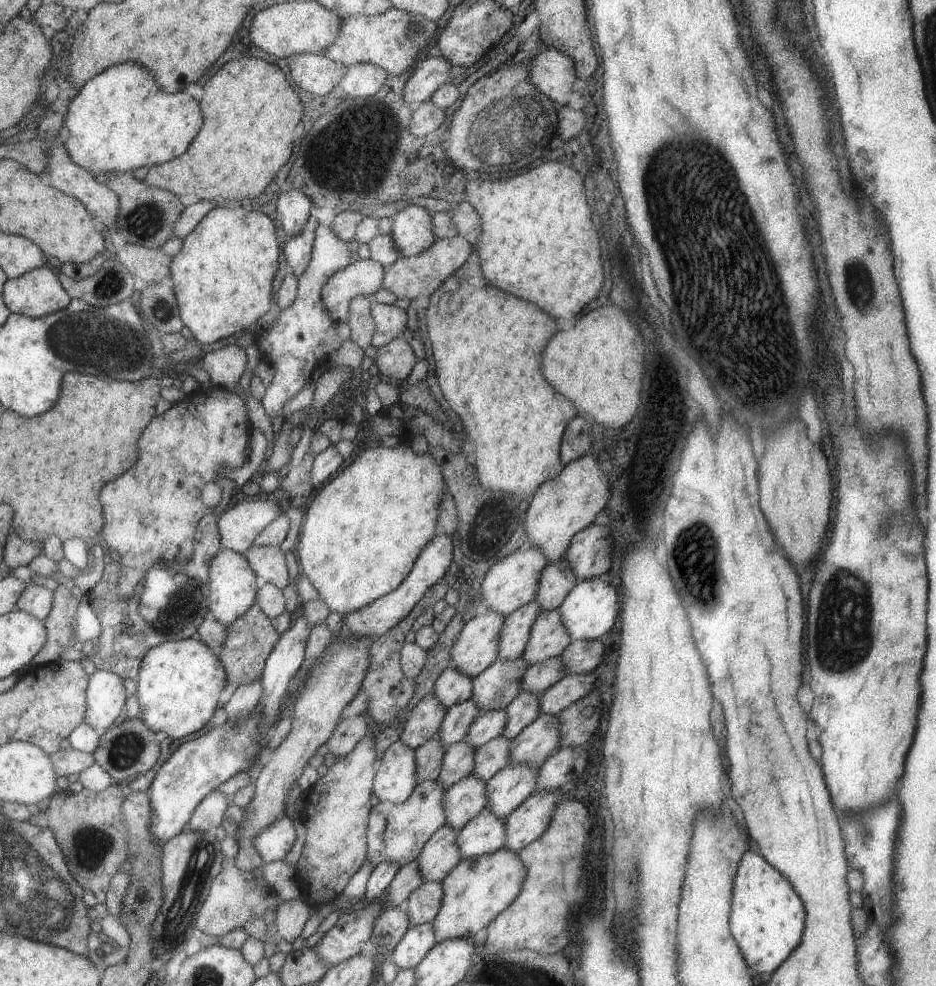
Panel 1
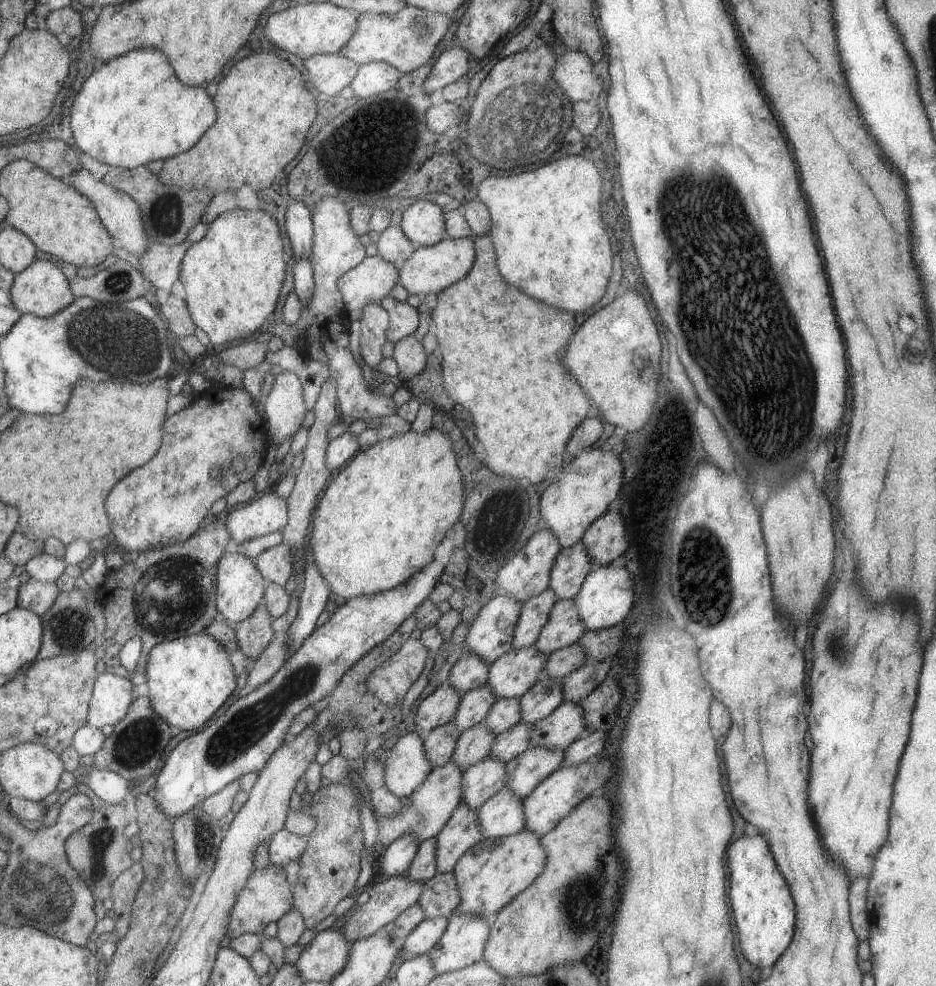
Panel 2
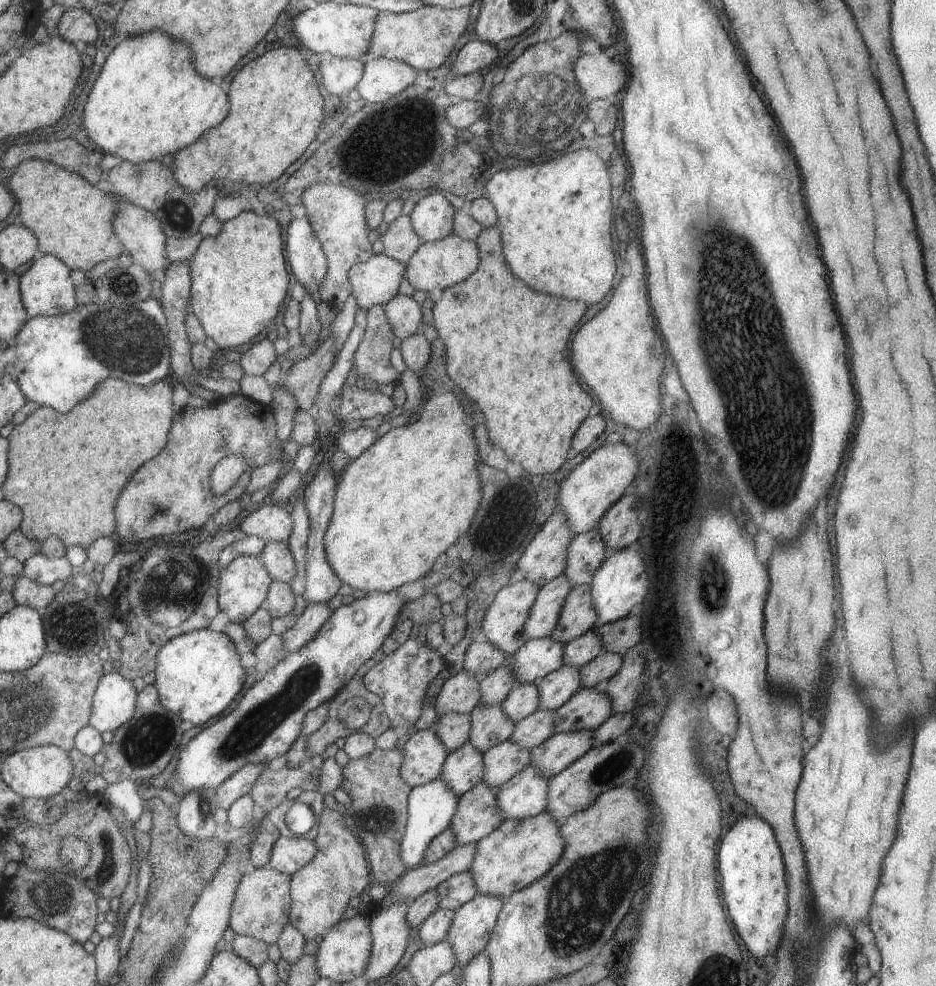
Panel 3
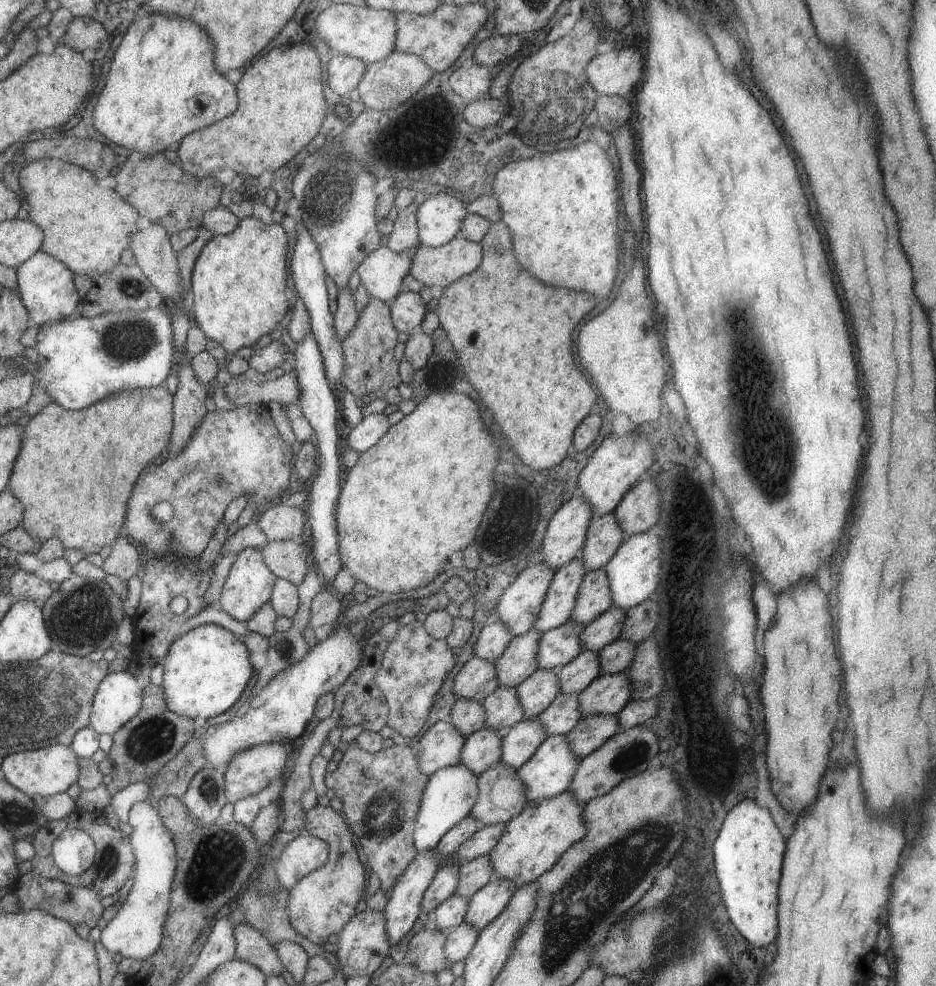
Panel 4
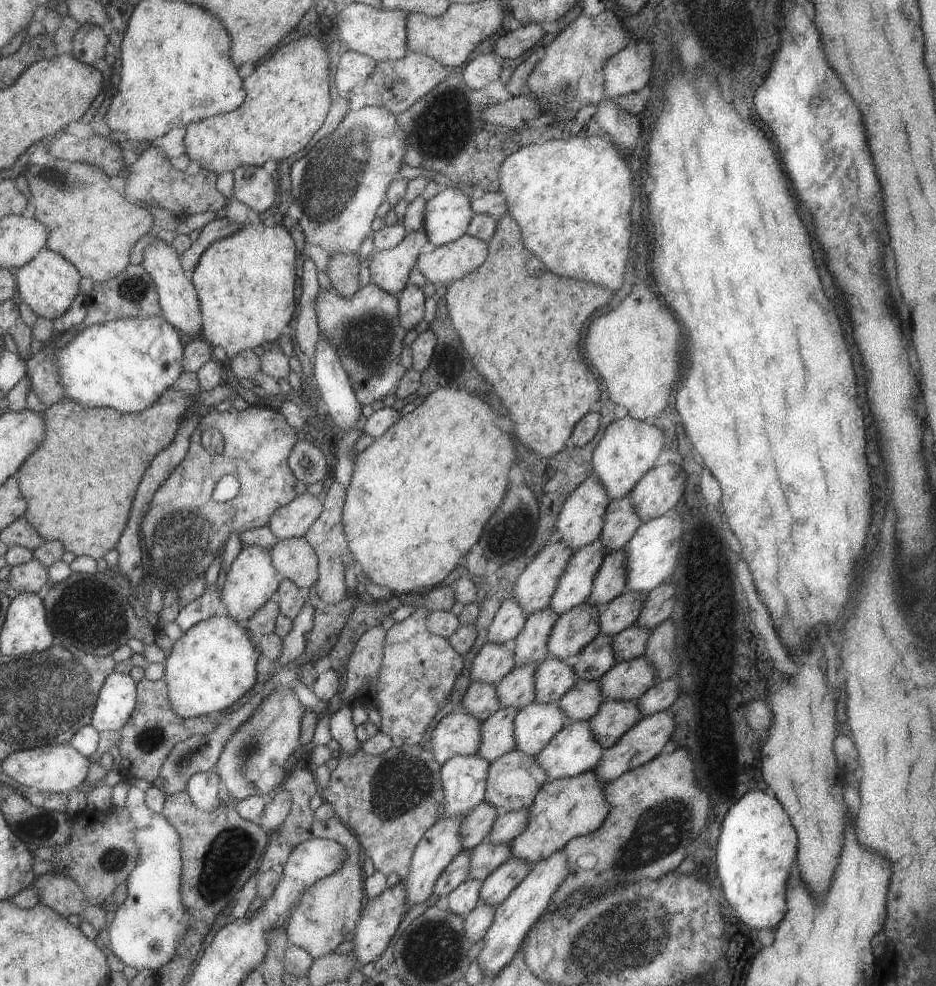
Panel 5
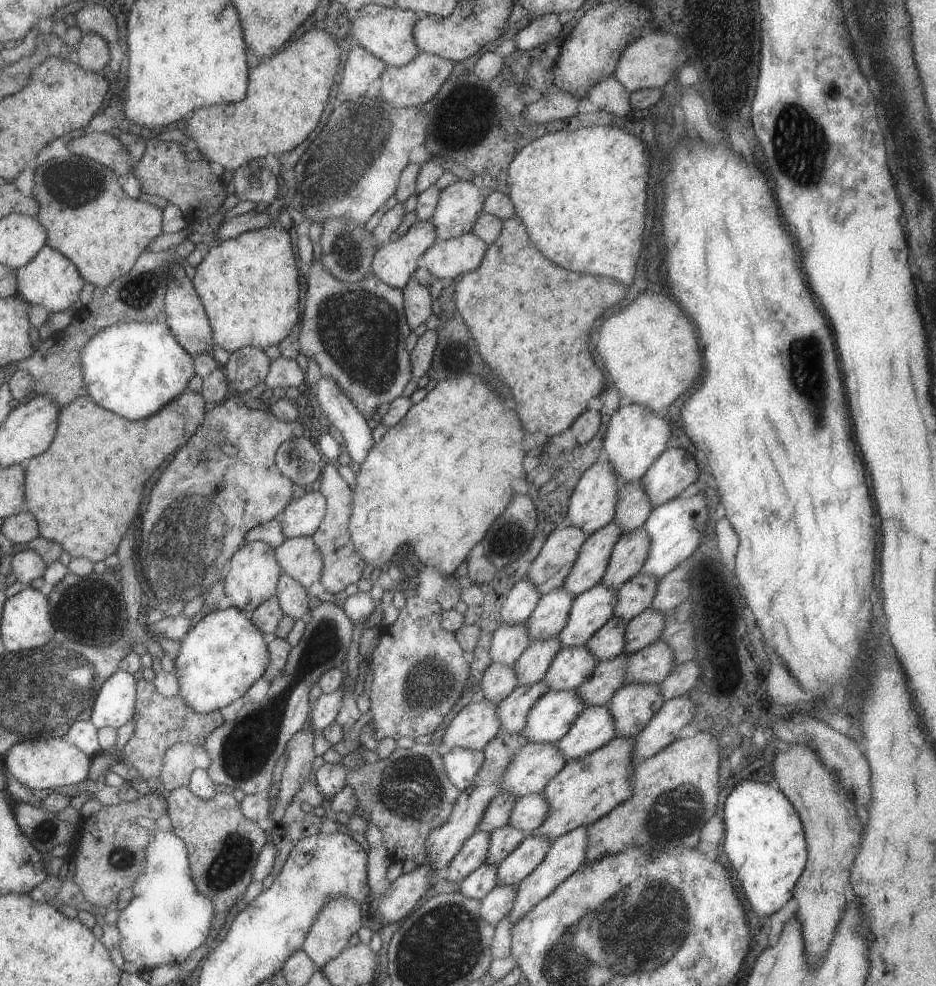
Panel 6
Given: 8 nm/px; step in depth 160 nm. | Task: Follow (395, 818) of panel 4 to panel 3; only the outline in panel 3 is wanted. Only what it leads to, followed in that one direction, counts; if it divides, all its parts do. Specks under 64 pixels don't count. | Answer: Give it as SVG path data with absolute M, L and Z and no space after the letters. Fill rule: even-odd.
M373 748L362 758L349 759L341 768L340 788L351 799L349 814L355 824L354 836L364 847L368 871L376 884L389 885L397 882L406 872L399 860L399 844L407 821L407 794L409 786L399 776L401 751L399 749L380 750ZM283 767L280 770L265 768L259 777L255 778L248 795L251 796L256 808L262 814L267 814L286 800L286 794L292 788L317 791L317 782L319 782L317 778L297 768Z

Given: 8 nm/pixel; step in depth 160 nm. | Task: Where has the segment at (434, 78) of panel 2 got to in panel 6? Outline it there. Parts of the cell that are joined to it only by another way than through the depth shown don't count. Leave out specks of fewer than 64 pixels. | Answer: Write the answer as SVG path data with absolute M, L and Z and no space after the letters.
M545 14L532 18L515 34L514 49L529 51L555 39L562 29L561 22L557 17L558 14Z

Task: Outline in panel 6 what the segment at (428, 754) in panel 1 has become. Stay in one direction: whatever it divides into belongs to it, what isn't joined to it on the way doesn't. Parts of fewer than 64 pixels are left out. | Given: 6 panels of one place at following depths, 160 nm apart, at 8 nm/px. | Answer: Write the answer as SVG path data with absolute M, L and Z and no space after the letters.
M495 662L487 666L482 677L476 680L480 680L476 683L483 692L483 700L493 702L495 706L499 705L503 698L507 698L519 686L513 667L505 666L505 664L495 664Z

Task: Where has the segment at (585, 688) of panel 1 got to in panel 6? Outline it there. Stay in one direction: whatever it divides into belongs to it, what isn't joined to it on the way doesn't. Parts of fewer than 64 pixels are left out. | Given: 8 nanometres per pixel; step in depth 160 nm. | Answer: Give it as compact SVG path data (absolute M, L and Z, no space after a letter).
M649 607L627 621L623 632L623 654L630 655L656 642L665 626L661 612Z

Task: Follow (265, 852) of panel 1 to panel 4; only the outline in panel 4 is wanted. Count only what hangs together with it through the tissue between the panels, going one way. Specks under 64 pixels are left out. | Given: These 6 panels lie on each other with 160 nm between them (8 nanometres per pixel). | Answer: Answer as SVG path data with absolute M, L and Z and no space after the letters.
M304 833L289 840L283 846L279 858L271 866L275 870L275 876L281 888L290 890L299 878L323 866L327 858L327 844L319 838Z

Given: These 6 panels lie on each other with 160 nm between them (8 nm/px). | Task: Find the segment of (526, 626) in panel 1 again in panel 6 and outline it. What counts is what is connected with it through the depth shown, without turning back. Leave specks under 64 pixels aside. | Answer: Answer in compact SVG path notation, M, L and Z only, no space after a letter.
M612 521L605 524L603 528L599 528L597 532L593 532L583 542L579 555L563 584L563 588L573 598L577 598L579 594L599 584L605 573L613 546L620 535L621 530Z

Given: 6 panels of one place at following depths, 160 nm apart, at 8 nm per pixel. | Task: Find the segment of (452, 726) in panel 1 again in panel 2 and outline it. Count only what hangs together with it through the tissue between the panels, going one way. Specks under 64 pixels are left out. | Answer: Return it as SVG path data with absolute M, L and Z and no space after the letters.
M489 685L468 690L461 695L453 720L460 732L477 723L482 723L489 709L497 700Z

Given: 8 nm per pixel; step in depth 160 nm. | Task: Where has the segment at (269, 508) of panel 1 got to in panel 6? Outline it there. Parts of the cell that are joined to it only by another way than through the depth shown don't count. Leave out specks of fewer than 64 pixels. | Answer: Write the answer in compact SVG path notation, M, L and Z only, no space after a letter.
M318 491L293 498L277 518L287 537L311 537L325 515L326 501Z

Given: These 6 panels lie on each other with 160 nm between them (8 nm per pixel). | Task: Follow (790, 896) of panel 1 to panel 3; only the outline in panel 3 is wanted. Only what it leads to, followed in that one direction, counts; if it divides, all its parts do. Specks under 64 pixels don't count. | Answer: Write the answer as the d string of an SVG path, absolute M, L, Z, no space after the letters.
M739 816L735 824L719 840L717 868L719 868L717 878L721 879L721 892L723 892L727 914L743 944L757 958L773 954L783 936L783 922L785 922L788 908L788 891L781 852L769 824L763 822L759 816Z

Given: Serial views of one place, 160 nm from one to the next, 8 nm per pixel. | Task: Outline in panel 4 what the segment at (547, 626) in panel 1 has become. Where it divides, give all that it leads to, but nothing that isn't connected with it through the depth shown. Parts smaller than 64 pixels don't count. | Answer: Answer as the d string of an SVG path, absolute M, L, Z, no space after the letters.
M603 568L589 570L579 584L571 620L575 620L577 624L584 627L610 607L611 596L609 596L609 582L607 582L605 570Z

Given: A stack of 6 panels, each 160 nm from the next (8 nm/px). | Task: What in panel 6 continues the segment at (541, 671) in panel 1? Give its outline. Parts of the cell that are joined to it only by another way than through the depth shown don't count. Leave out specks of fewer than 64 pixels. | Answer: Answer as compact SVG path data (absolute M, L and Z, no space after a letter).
M641 571L629 578L623 586L615 592L615 606L613 606L612 616L621 618L623 622L635 618L643 610L650 607L656 594L656 584L653 576L643 574Z

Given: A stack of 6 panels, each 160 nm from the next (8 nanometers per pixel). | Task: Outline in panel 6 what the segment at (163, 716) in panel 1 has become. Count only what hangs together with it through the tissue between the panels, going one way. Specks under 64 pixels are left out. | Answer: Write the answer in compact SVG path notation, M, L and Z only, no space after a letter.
M234 607L211 611L203 616L180 641L177 658L172 660L172 673L179 688L176 696L193 712L201 714L219 710L243 697L269 664L269 654L261 634L249 617Z

